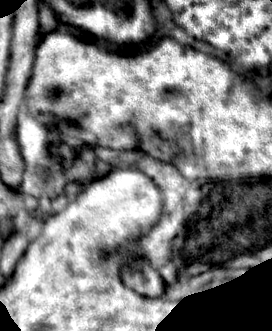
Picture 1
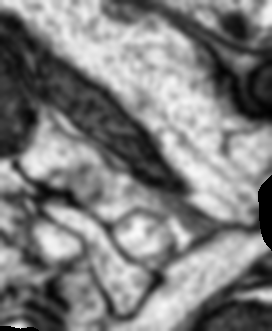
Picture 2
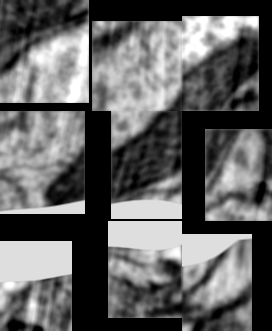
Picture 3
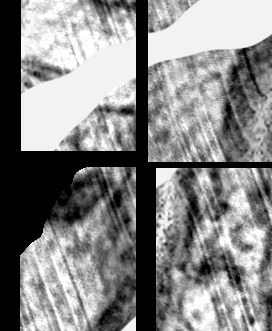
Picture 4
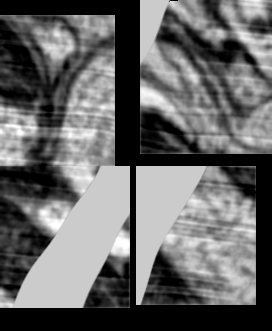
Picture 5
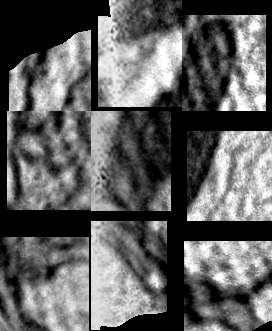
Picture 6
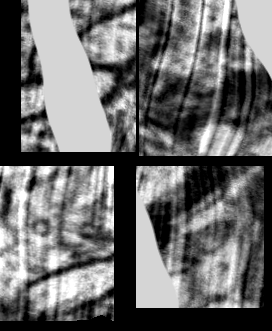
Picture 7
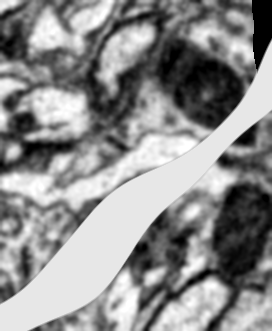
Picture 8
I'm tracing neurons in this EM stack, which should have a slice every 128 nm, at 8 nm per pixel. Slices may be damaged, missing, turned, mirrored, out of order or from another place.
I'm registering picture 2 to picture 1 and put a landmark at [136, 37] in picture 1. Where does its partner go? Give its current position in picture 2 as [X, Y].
[201, 79]

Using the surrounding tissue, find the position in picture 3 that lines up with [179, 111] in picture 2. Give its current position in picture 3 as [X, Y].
[63, 124]

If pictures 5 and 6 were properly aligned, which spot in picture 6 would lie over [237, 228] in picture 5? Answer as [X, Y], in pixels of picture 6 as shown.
[224, 215]

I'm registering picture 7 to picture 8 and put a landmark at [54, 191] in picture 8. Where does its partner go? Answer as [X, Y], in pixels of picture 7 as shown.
[215, 132]

